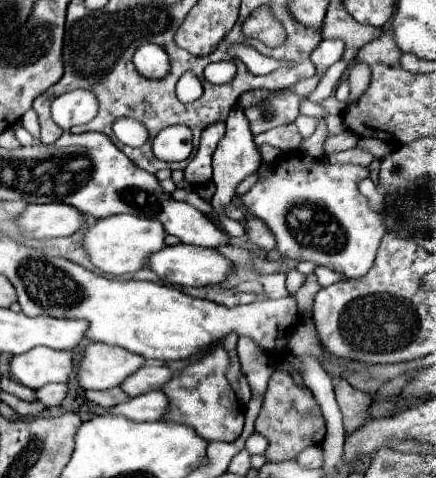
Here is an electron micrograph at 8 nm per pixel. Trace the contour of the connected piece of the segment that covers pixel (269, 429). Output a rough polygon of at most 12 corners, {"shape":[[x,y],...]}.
{"shape":[[274,370],[256,420],[266,460],[322,444],[312,392]]}

